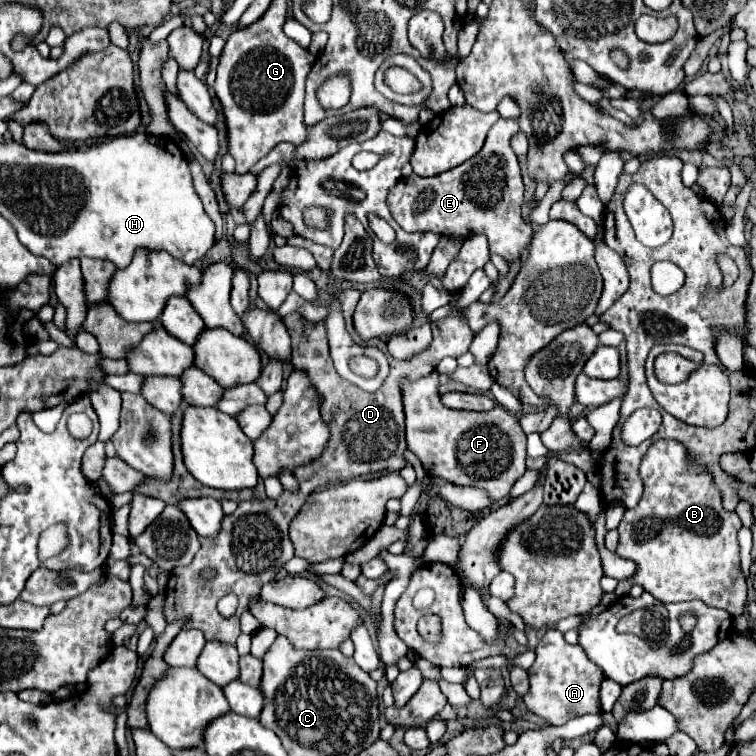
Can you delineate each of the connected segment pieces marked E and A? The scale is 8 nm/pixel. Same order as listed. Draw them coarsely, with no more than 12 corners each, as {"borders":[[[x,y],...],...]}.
{"borders":[[[498,120],[478,156],[388,194],[408,232],[484,234],[508,262],[530,244],[524,184]],[[548,630],[528,670],[527,709],[562,726],[602,714],[604,680],[582,648]]]}

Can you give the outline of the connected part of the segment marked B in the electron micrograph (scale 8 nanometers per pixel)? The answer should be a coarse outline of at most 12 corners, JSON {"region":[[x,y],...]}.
{"region":[[654,442],[616,554],[660,602],[734,618],[748,590],[710,474]]}

